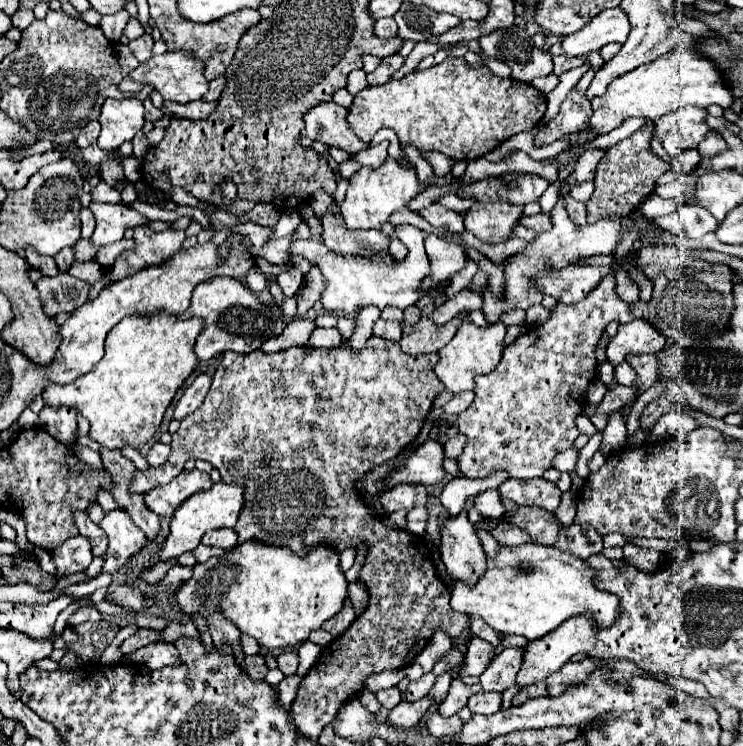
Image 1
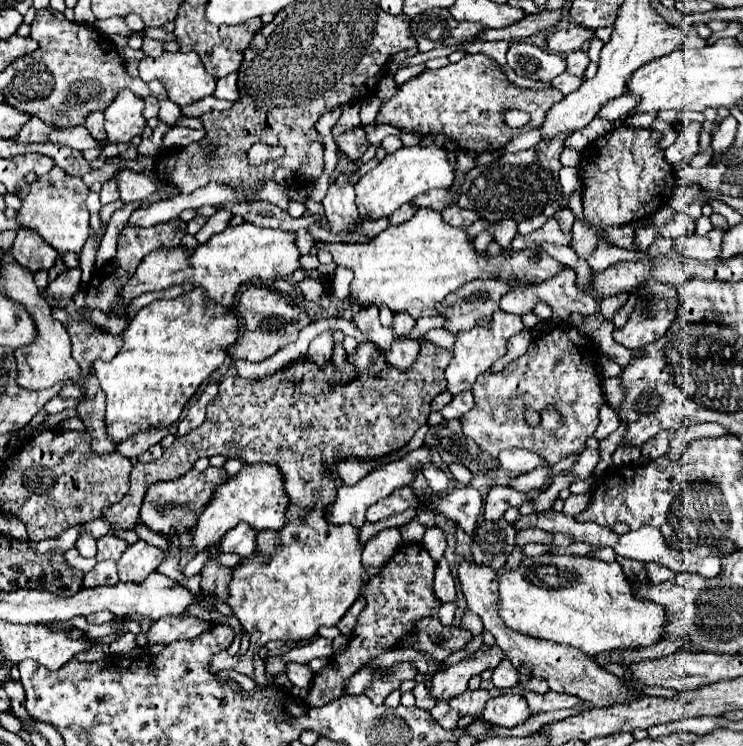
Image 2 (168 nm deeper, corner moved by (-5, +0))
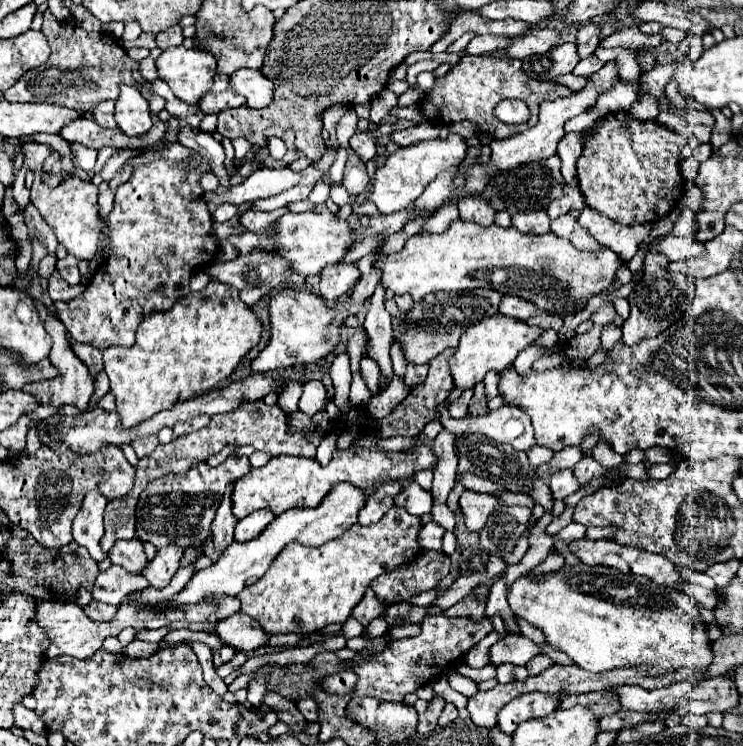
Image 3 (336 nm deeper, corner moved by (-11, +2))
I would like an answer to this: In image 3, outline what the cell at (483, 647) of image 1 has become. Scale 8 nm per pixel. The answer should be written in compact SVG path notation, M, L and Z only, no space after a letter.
M451 672L451 674L447 676L447 680L449 680L449 686L451 686L453 690L461 692L461 694L463 694L463 696L467 696L467 698L471 698L471 696L473 696L473 694L479 690L475 680L471 680L471 678L465 678L465 676L457 674L457 672Z

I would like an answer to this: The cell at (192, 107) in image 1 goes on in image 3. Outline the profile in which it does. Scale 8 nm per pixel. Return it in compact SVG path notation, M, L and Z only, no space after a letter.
M227 88L225 92L219 92L219 94L207 92L207 94L201 98L199 108L203 110L203 114L217 114L217 112L221 112L221 110L237 108L237 106L241 106L241 104L245 104L245 98Z

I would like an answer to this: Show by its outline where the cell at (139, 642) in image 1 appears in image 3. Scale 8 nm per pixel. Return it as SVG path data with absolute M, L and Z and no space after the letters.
M241 612L233 614L229 618L217 620L213 624L213 630L221 636L221 640L225 644L229 644L241 652L249 652L259 646L265 646L269 640L269 636L263 632L263 628Z

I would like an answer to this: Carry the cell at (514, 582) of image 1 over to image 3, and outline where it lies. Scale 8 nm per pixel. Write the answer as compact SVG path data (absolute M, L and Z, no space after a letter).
M565 564L555 572L531 572L519 576L509 586L507 600L517 618L523 618L531 626L539 628L555 650L565 652L579 668L589 672L607 672L619 666L637 664L647 672L647 676L655 676L687 666L699 678L703 668L711 662L711 642L707 638L705 620L699 616L697 602L691 596L679 594L675 588L653 584L647 576L625 574L603 564Z

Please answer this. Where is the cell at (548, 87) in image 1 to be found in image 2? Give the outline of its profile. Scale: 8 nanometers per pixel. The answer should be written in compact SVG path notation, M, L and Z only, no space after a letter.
M561 74L561 76L557 76L557 80L553 80L551 82L553 84L553 88L559 88L563 94L569 94L569 92L573 92L573 90L577 90L581 84L583 84L583 78L581 76L575 76L575 74Z

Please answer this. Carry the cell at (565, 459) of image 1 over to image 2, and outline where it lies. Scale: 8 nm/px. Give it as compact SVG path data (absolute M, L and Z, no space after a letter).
M537 468L529 474L521 474L521 476L515 476L511 478L511 482L507 486L513 486L517 492L529 492L529 490L535 490L539 488L549 476L549 468Z

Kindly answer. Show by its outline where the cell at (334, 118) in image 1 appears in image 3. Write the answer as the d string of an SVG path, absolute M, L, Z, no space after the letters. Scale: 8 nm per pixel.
M357 130L355 134L353 134L353 138L349 140L349 144L353 146L353 150L359 154L359 158L361 160L371 160L375 154L377 154L377 148L375 148L375 140L367 134L367 132L361 132L361 130Z

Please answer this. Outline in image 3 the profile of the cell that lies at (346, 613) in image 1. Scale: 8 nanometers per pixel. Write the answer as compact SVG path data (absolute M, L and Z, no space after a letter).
M367 588L363 600L353 608L351 616L353 616L355 620L359 620L363 626L367 626L373 618L379 618L383 612L385 612L385 606L383 606L383 604L375 598L375 594Z

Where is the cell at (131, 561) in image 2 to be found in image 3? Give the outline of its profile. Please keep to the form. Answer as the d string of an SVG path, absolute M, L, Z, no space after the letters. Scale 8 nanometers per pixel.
M179 546L159 548L155 558L147 560L145 568L141 570L141 576L145 576L149 580L149 586L153 586L153 588L167 586L179 566L181 554L183 554L183 548L179 548Z

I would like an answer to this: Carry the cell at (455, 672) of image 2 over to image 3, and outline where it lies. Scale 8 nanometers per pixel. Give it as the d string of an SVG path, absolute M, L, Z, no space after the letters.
M507 634L505 638L501 638L489 652L489 662L493 666L511 662L511 664L527 664L533 656L541 654L541 648L531 642L525 636L511 636Z

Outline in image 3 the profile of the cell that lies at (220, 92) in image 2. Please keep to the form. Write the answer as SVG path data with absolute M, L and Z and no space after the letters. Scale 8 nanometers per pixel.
M237 70L231 76L231 88L237 94L245 96L247 106L251 108L263 108L273 98L273 84L259 70Z

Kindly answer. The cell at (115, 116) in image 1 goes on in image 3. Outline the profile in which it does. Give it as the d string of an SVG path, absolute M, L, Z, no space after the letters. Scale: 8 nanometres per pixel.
M123 86L115 102L115 120L123 134L141 136L151 128L149 102L133 86Z

